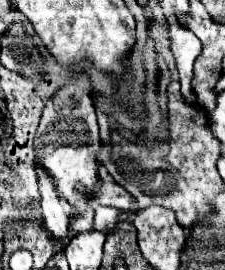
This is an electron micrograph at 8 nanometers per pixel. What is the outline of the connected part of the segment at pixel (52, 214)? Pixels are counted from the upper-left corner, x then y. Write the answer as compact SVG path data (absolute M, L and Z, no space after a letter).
M36 166L36 172L38 172L38 182L40 182L40 194L42 194L44 224L56 240L62 240L68 234L68 220L74 210L68 206L68 202L64 202L58 196L56 186L52 184L52 180L46 176L46 172L40 166Z

